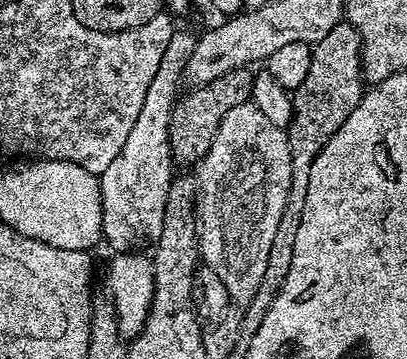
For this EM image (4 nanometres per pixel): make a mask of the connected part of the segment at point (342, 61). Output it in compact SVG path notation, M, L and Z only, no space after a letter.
M342 20L331 28L327 36L311 46L311 68L307 68L307 76L303 84L292 91L293 119L287 125L289 147L291 148L291 192L287 196L287 204L283 208L283 216L279 219L279 229L275 232L275 240L271 243L271 254L267 256L267 272L263 272L263 281L259 283L259 292L243 308L240 315L242 335L248 336L259 328L267 308L271 308L271 300L281 287L281 281L291 268L291 256L295 248L295 232L299 232L299 220L303 216L303 204L307 196L307 180L311 172L311 164L315 156L329 143L331 136L343 128L343 120L351 116L354 108L361 103L363 93L363 75L361 72L361 37L355 28Z

